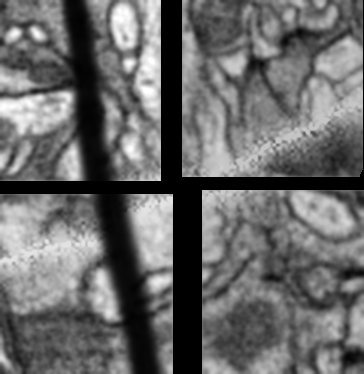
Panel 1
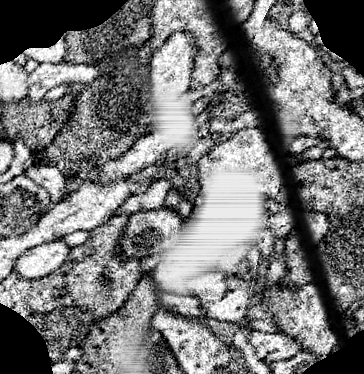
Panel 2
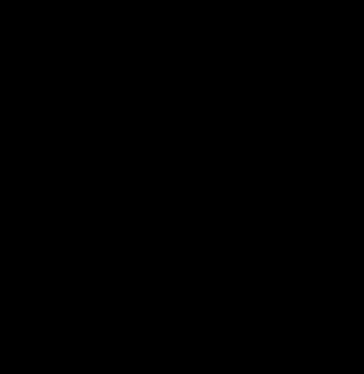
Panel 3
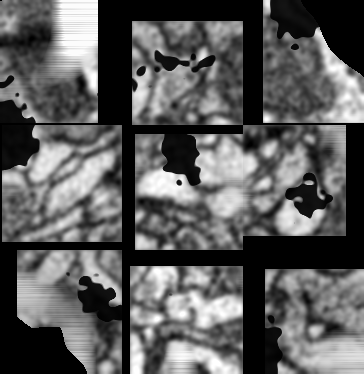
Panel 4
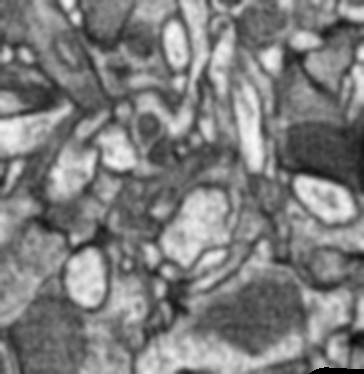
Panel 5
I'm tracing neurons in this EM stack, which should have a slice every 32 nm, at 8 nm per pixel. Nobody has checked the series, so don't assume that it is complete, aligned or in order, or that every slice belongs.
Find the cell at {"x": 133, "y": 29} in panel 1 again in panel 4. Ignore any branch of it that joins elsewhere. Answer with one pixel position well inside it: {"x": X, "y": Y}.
{"x": 51, "y": 268}

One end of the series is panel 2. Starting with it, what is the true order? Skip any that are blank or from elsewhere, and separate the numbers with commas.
2, 1, 5, 4

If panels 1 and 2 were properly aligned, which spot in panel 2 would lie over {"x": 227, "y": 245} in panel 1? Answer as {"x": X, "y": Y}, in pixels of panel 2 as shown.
{"x": 239, "y": 131}

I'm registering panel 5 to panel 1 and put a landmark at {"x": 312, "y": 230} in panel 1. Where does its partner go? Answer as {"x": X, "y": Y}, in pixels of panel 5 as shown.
{"x": 312, "y": 214}

